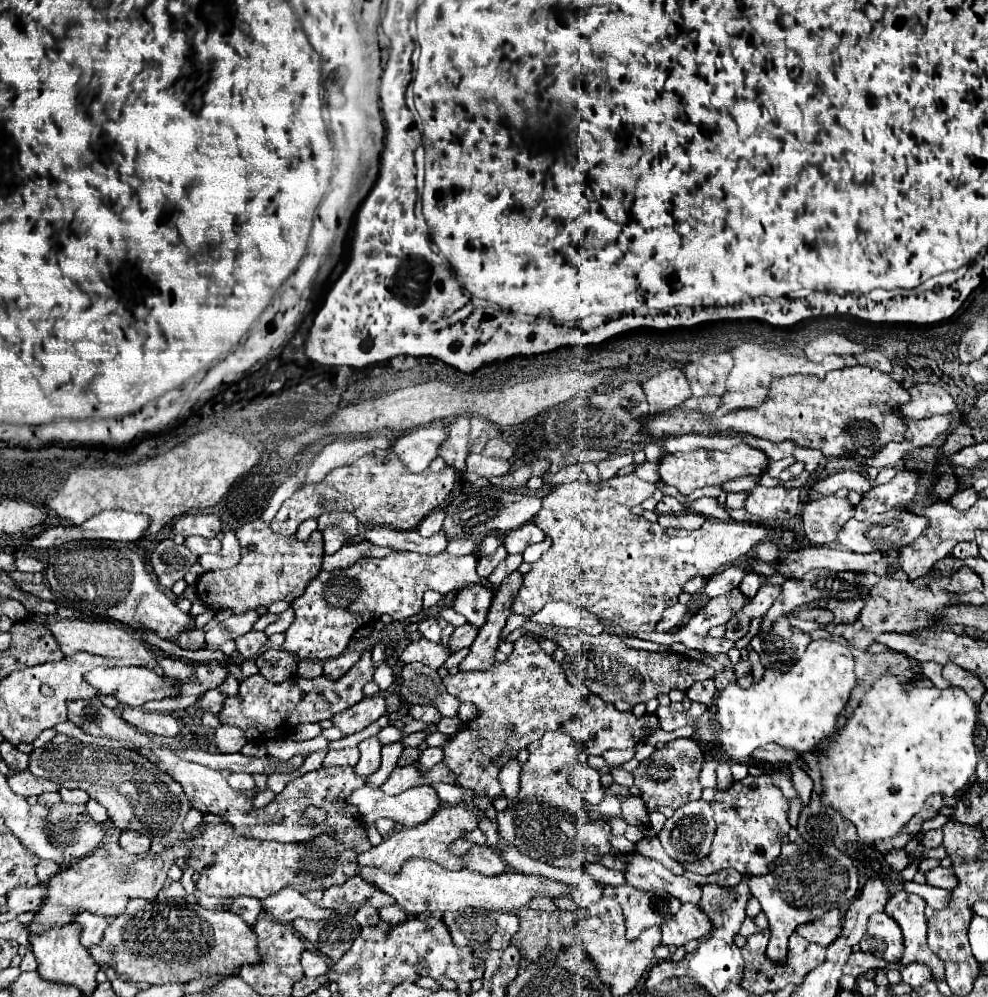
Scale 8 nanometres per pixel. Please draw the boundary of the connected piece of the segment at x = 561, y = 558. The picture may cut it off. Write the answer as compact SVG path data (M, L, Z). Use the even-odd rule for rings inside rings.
M637 475L611 477L601 485L583 485L579 481L573 481L551 489L551 493L543 497L543 507L533 523L543 529L547 537L553 539L553 545L533 563L531 571L525 575L523 585L511 607L513 613L531 617L549 601L565 601L577 607L585 607L589 613L613 621L631 633L651 633L661 621L663 611L677 603L677 597L683 593L683 585L691 577L711 577L719 573L723 567L731 565L739 557L745 557L755 545L759 545L759 541L765 541L773 535L773 527L767 525L749 525L719 519L707 519L699 531L663 529L659 523L651 523L641 515L631 515L629 509L633 505L639 505L653 493L655 485L639 479Z

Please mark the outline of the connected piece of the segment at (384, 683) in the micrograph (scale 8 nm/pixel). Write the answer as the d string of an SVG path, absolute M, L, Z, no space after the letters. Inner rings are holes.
M387 663L379 665L377 671L375 671L375 675L373 675L373 681L379 685L381 691L385 691L393 683L393 671L391 671L391 667Z

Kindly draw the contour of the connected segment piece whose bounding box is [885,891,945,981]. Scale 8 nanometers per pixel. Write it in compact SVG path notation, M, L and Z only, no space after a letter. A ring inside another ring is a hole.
M907 891L895 893L885 905L885 913L899 923L905 937L905 949L899 965L909 965L909 961L925 963L933 971L933 981L941 981L945 977L945 969L937 955L927 947L927 919L923 909L925 901Z

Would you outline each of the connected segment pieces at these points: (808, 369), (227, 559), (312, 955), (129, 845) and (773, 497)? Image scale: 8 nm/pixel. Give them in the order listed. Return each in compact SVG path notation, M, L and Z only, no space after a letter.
M743 343L737 349L731 351L735 367L729 375L729 391L725 393L723 405L719 409L755 409L761 407L767 397L769 397L769 385L775 377L785 377L785 375L817 375L817 377L825 377L829 371L835 369L845 369L849 363L839 357L839 355L829 355L823 359L823 363L811 363L805 357L797 357L797 355L787 355L781 353L777 349L769 349L763 347L759 343Z
M225 533L225 537L221 539L223 547L221 551L217 551L215 555L201 555L199 563L203 565L205 571L215 571L215 569L227 569L239 563L241 555L239 555L239 541L235 537L235 533Z
M305 951L301 955L301 965L307 977L319 977L329 971L329 963L323 955L313 951Z
M125 831L119 837L119 845L127 851L127 853L147 853L149 851L149 837L141 835L141 833L133 833L133 831Z
M757 485L747 497L745 509L761 521L785 521L795 517L799 509L799 489L795 487L761 487Z

